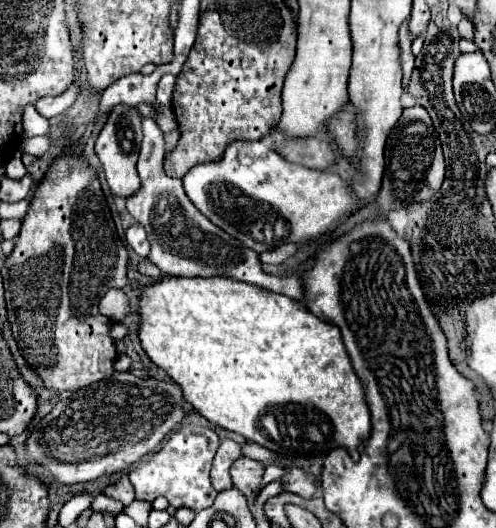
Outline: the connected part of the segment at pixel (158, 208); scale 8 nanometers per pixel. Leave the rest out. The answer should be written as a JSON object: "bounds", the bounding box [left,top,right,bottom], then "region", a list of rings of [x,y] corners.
{"bounds":[127,119,303,299],"region":[[[143,119],[143,143],[139,153],[139,175],[141,187],[127,199],[127,211],[133,215],[137,223],[141,223],[147,231],[151,253],[149,261],[155,263],[165,275],[197,275],[197,277],[233,277],[251,285],[259,285],[263,289],[283,293],[291,299],[303,299],[301,275],[291,277],[271,277],[261,269],[259,253],[245,247],[241,241],[213,225],[187,197],[181,179],[173,179],[163,171],[165,159],[165,139],[163,131],[153,119]]]}

